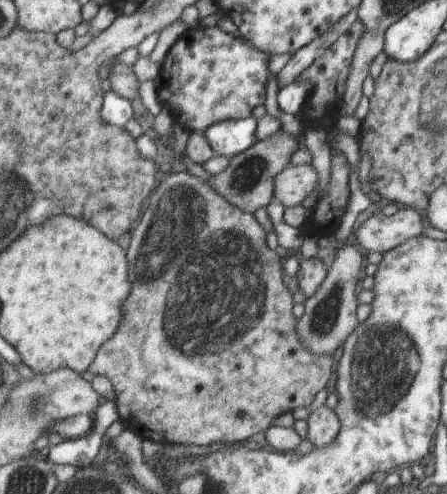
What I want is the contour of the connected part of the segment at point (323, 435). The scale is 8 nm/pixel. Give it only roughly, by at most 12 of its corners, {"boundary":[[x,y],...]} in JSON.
{"boundary":[[326,405],[309,412],[307,438],[327,447],[337,437],[339,417]]}

